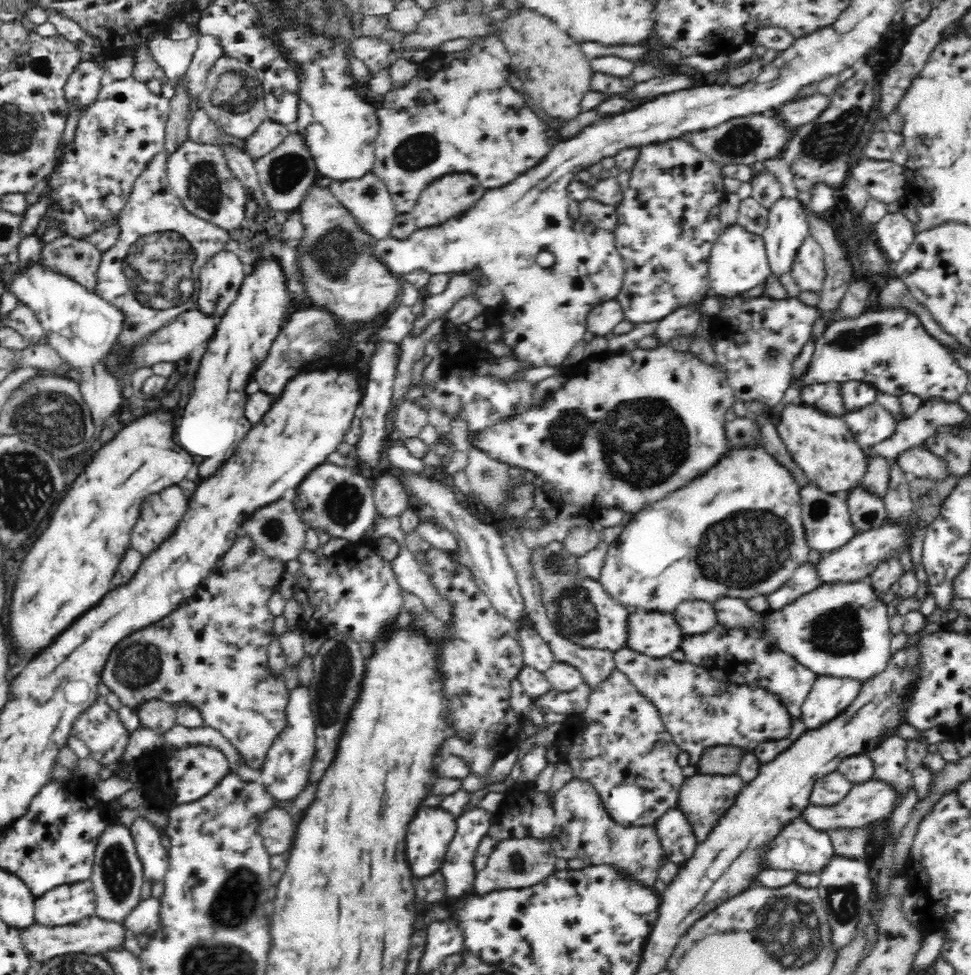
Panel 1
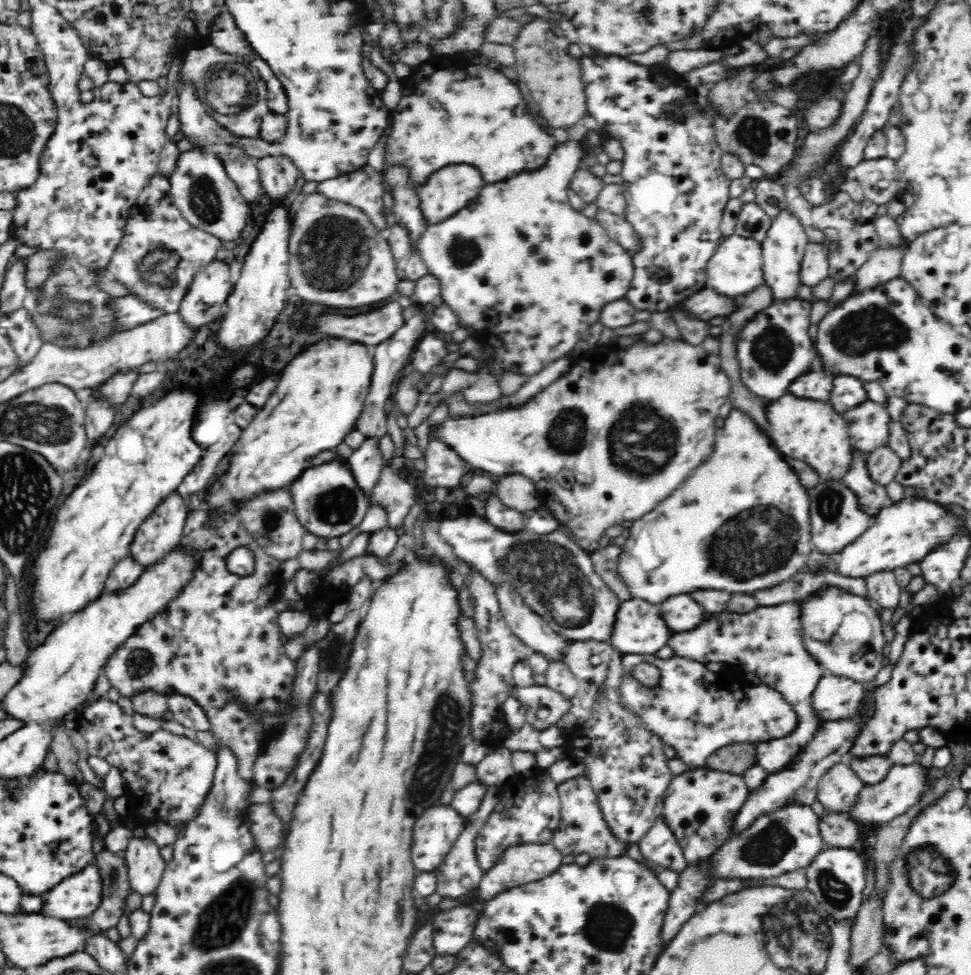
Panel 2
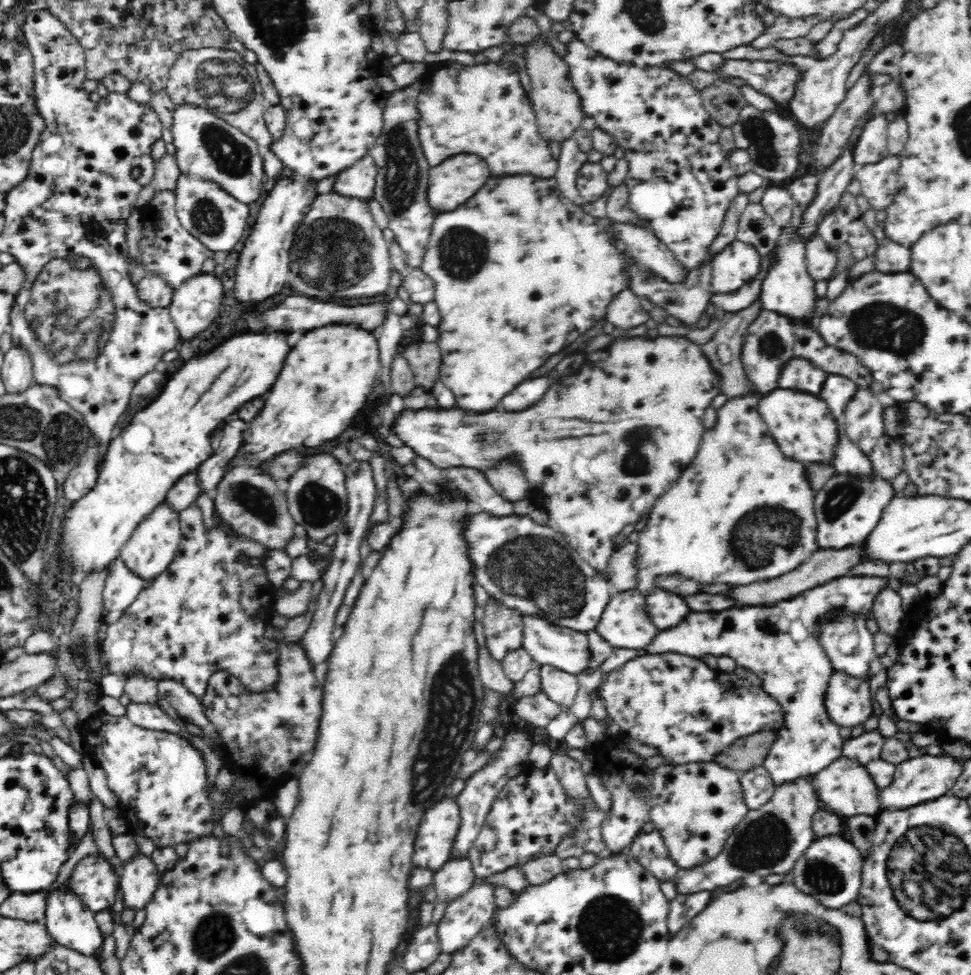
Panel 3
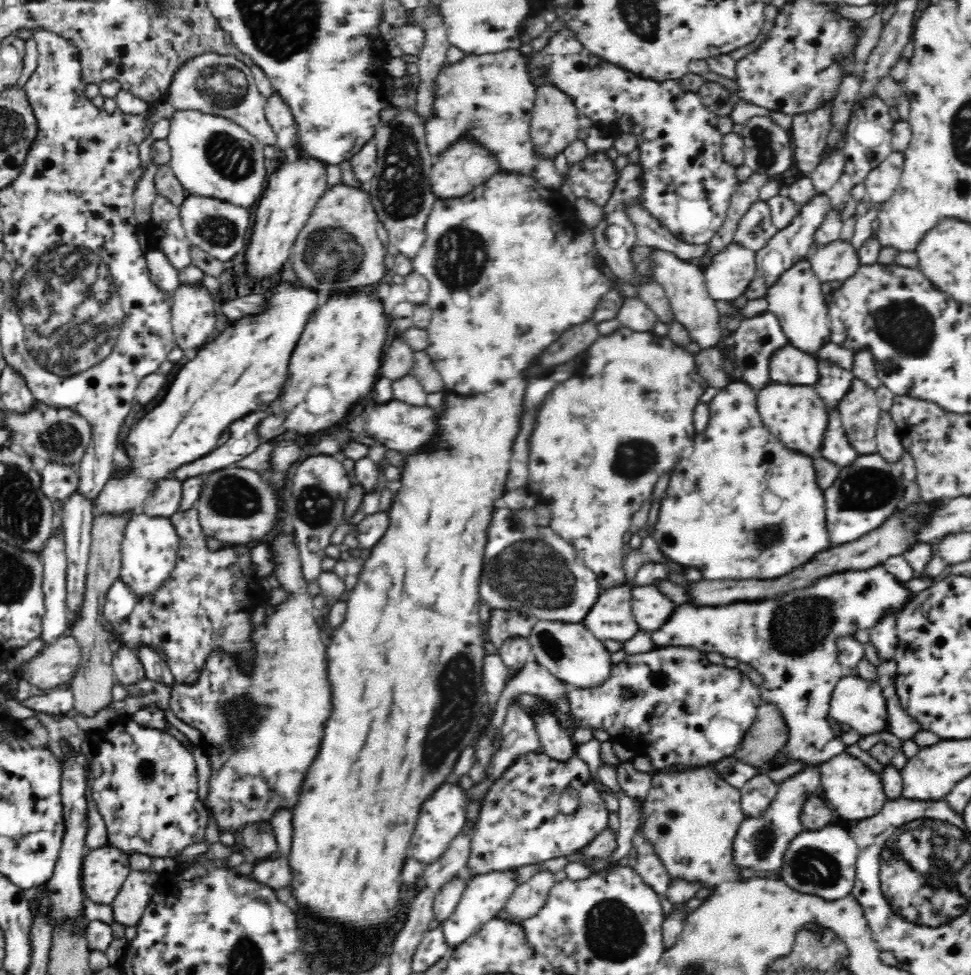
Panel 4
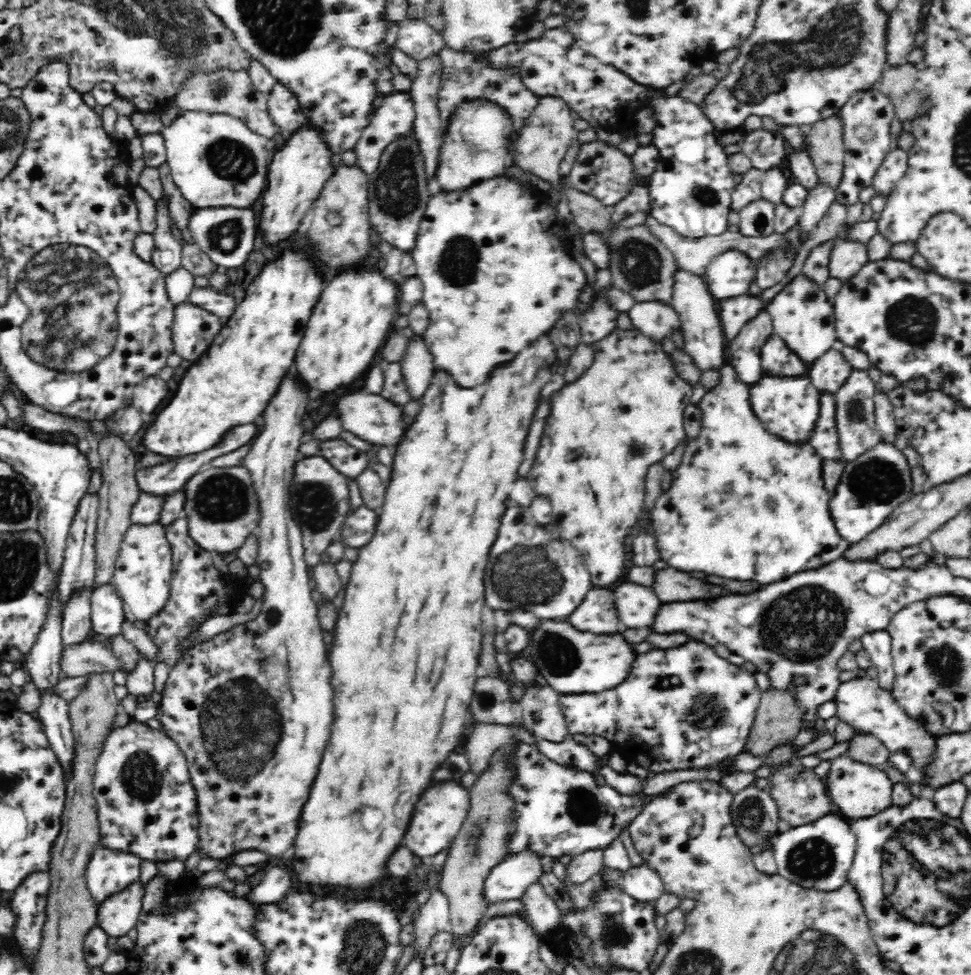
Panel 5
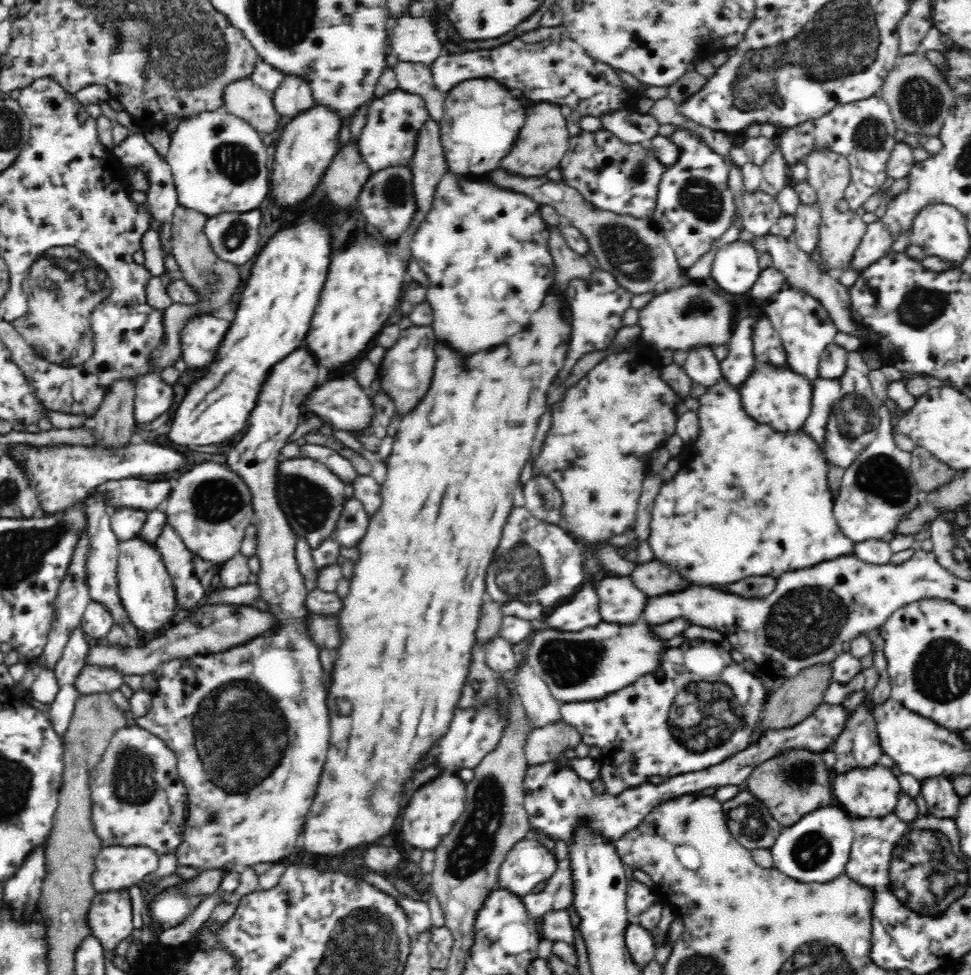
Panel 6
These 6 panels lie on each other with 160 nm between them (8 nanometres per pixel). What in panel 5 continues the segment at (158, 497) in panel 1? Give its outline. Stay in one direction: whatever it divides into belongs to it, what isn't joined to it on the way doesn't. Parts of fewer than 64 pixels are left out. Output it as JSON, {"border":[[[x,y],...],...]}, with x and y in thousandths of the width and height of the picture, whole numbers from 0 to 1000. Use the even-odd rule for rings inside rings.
{"border":[[[163,535],[136,536],[125,558],[114,598],[122,603],[122,608],[128,614],[135,634],[141,639],[161,630],[174,612],[179,573],[177,572],[177,560],[171,550],[171,542],[171,538]]]}

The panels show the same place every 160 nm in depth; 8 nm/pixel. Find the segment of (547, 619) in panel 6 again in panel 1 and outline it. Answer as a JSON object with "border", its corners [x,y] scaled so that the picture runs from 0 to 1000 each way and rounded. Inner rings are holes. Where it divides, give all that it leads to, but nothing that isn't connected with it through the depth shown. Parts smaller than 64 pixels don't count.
{"border":[[[655,627],[647,632],[647,665],[661,671],[674,675],[690,674],[692,669],[701,666],[700,663],[704,658],[705,651],[692,630]]]}

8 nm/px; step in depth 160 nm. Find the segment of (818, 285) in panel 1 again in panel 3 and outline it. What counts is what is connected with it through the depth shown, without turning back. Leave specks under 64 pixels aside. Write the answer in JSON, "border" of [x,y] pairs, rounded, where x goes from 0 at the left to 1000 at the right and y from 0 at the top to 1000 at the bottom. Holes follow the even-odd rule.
{"border":[[[834,244],[830,251],[830,274],[836,287],[852,287],[859,281],[862,261],[846,244]]]}

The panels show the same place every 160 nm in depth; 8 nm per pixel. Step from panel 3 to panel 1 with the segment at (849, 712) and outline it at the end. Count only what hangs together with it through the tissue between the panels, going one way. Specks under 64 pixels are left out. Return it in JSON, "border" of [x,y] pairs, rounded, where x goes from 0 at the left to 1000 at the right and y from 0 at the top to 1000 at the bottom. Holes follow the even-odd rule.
{"border":[[[841,695],[825,727],[830,748],[843,749],[868,732],[884,715],[888,702],[888,698],[877,695]]]}

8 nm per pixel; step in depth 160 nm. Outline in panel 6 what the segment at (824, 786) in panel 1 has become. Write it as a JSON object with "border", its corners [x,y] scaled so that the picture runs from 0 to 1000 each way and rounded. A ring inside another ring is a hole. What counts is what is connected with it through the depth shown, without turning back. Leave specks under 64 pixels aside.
{"border":[[[900,785],[897,787],[884,787],[873,789],[871,792],[858,792],[856,799],[857,814],[863,818],[867,831],[880,835],[880,837],[888,837],[888,839],[906,839],[922,833],[925,823],[925,806],[924,796],[919,790],[909,785]]]}

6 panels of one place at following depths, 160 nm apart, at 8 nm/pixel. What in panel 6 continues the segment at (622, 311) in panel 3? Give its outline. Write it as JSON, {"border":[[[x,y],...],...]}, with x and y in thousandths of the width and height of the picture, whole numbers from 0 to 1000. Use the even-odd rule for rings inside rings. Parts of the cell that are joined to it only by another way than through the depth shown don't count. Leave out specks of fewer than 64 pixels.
{"border":[[[712,288],[698,297],[675,304],[665,314],[656,318],[660,347],[676,361],[687,357],[709,360],[719,354],[740,355],[751,352],[756,336],[756,332],[752,330],[752,310],[737,299],[742,298],[730,288]]]}

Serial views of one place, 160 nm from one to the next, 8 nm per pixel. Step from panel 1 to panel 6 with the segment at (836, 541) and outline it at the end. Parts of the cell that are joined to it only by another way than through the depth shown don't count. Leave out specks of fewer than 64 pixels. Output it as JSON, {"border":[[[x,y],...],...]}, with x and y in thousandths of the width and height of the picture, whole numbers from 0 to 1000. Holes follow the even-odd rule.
{"border":[[[912,412],[905,413],[902,449],[870,481],[858,528],[867,548],[881,557],[910,552],[928,527],[945,515],[946,498],[938,484],[938,464],[925,459],[920,450],[920,426]]]}

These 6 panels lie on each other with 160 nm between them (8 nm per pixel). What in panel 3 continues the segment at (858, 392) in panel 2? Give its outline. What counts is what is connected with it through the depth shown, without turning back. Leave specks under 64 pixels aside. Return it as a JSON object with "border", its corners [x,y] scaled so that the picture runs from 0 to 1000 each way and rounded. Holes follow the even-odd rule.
{"border":[[[852,384],[851,392],[849,392],[844,402],[844,408],[851,411],[858,427],[865,429],[869,425],[873,412],[882,406],[884,398],[885,396],[874,388]]]}

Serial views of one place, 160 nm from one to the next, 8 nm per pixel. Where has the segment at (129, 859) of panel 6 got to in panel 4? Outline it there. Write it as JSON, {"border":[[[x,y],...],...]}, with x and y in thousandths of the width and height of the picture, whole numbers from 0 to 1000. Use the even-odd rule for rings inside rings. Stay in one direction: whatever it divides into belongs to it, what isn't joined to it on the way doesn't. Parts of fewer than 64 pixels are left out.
{"border":[[[113,866],[92,872],[84,884],[84,913],[93,925],[114,929],[134,894],[132,879]]]}

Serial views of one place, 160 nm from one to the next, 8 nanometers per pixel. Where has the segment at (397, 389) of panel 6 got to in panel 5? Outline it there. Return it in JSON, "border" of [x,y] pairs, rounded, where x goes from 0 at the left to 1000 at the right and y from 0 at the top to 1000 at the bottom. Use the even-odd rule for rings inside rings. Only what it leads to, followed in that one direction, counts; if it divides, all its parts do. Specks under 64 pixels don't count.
{"border":[[[428,347],[422,351],[414,367],[418,367],[414,371],[414,382],[418,386],[418,395],[422,398],[426,408],[433,408],[443,396],[445,384],[448,379],[445,377],[446,367],[444,363],[439,361],[437,349]]]}

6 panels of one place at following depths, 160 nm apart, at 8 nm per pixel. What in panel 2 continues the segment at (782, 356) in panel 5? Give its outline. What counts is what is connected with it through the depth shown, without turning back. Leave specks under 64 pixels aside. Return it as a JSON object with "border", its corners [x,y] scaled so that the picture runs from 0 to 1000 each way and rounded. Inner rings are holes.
{"border":[[[838,377],[820,388],[812,396],[812,403],[816,403],[824,408],[853,412],[857,406],[857,398],[859,398],[858,390],[858,385],[853,386],[848,379]]]}

